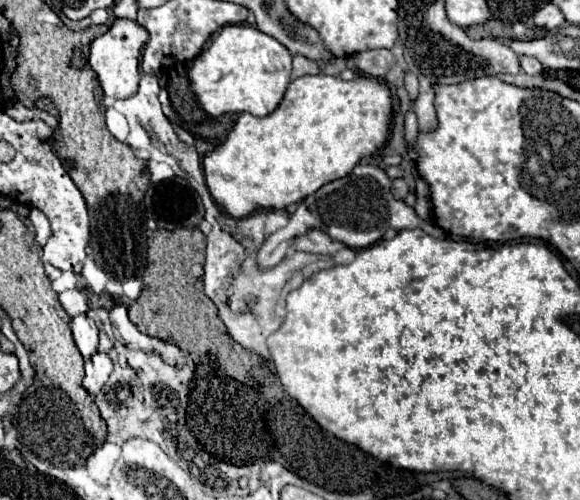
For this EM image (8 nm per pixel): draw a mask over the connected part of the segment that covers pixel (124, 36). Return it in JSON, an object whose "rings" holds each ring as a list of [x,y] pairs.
{"rings":[[[115,19],[115,23],[109,27],[109,31],[91,43],[89,65],[93,67],[93,71],[99,79],[103,95],[111,95],[115,99],[127,99],[137,91],[139,79],[141,79],[139,59],[141,59],[141,49],[145,47],[147,39],[149,39],[149,35],[139,23],[129,21],[129,19]]]}

